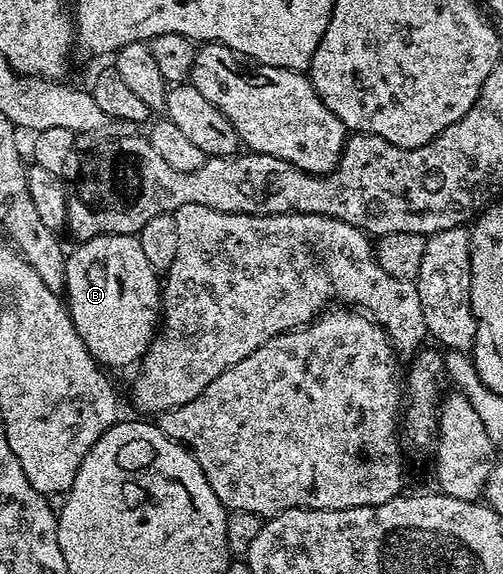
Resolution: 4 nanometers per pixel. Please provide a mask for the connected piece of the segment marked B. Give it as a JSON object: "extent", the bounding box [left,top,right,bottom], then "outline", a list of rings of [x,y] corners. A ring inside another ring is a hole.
{"extent":[63,233,161,370],"outline":[[[130,233],[98,235],[75,247],[77,249],[73,253],[71,250],[64,262],[63,296],[76,333],[97,365],[109,370],[123,365],[135,366],[160,323],[161,278],[142,252],[139,236]]]}

